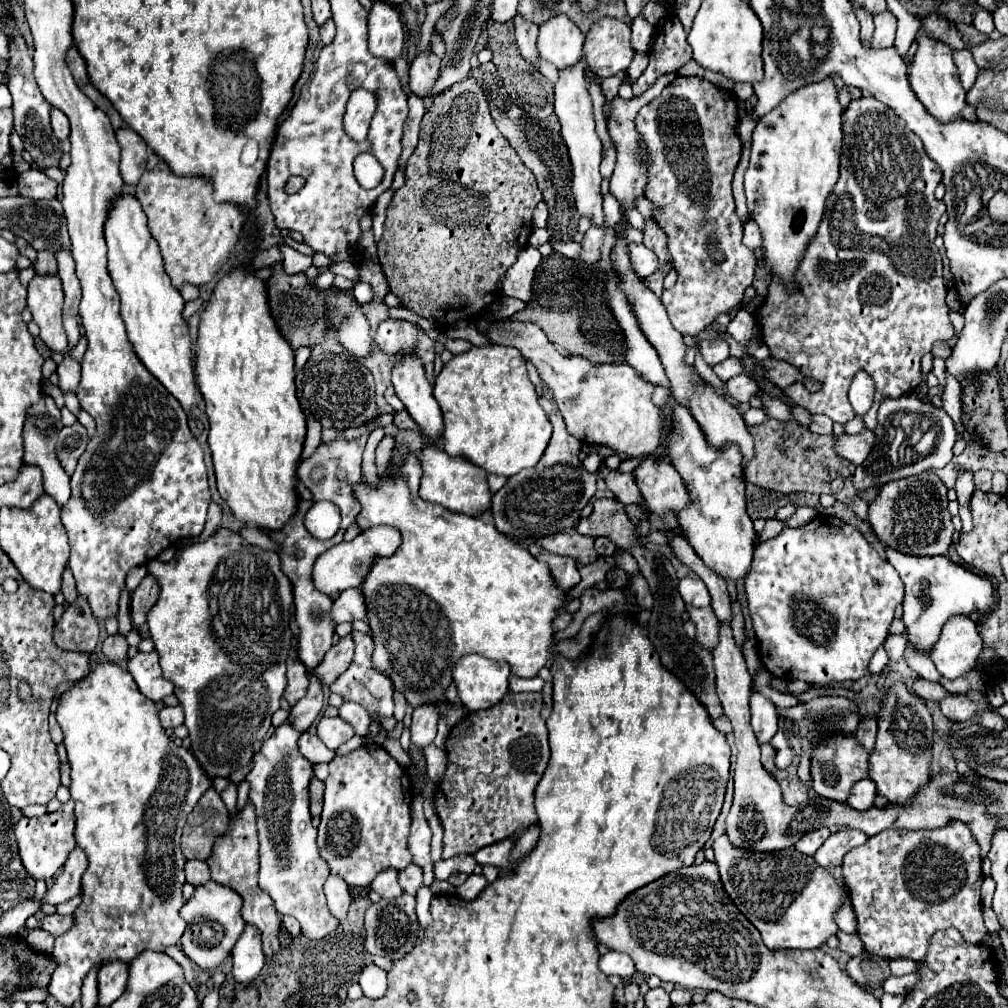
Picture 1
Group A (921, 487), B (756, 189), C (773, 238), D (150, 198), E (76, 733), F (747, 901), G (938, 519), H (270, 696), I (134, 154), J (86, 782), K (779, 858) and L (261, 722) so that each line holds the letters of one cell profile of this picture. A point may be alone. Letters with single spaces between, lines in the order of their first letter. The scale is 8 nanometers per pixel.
A G
B C
D
E J
F K
H L
I

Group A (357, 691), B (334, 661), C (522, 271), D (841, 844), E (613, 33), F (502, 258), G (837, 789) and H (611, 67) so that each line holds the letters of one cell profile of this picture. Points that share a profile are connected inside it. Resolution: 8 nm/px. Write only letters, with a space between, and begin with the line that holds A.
A
B
C
D
E H
F
G

